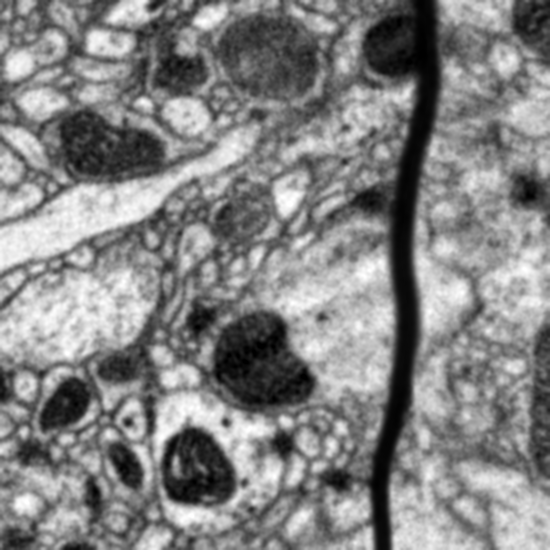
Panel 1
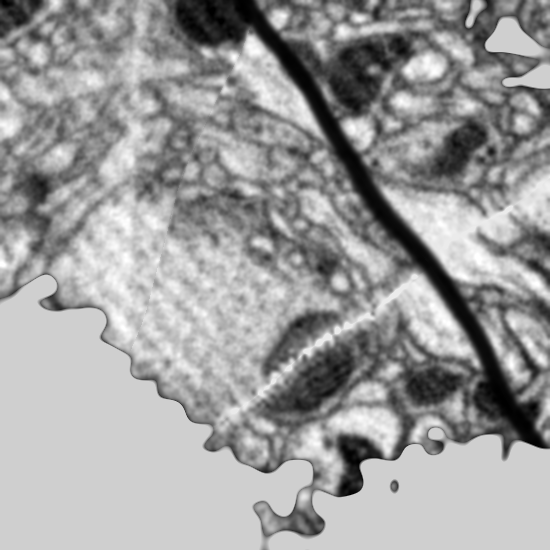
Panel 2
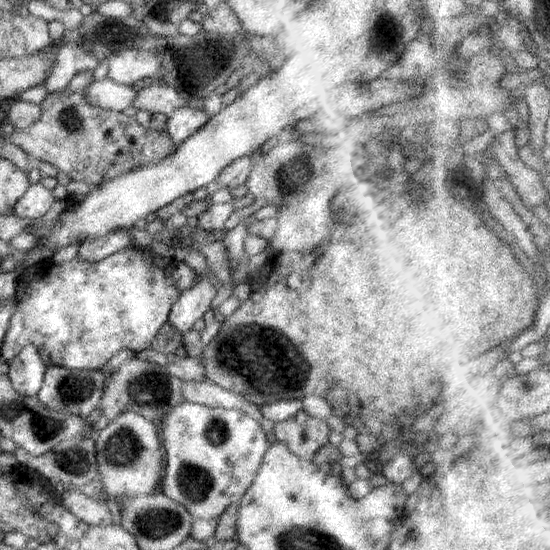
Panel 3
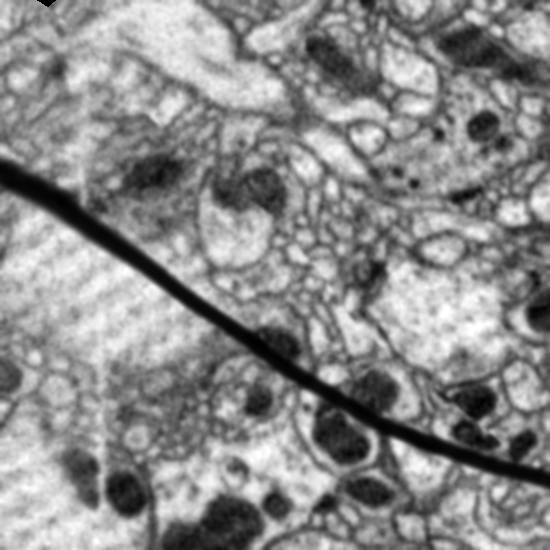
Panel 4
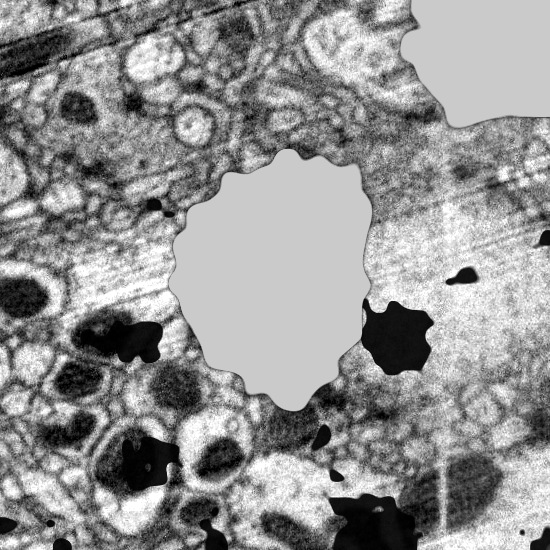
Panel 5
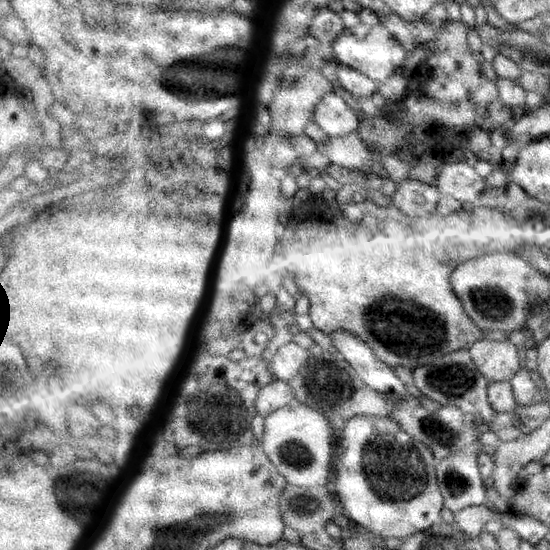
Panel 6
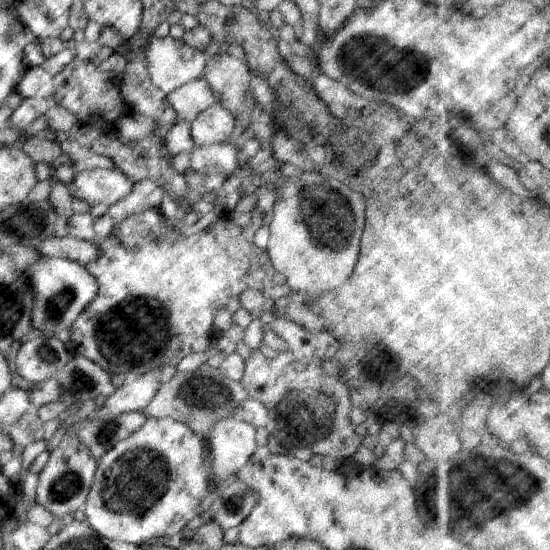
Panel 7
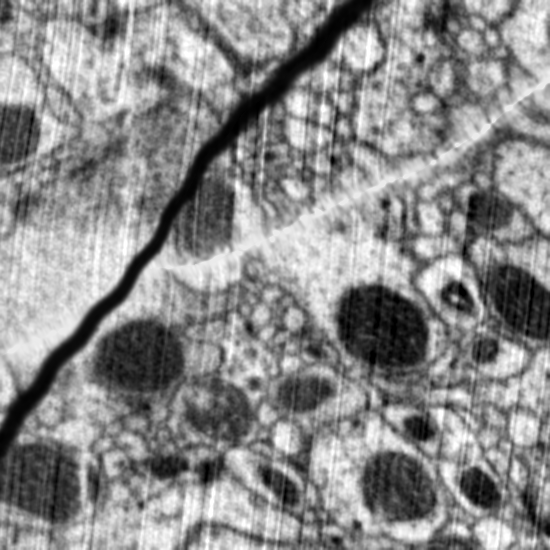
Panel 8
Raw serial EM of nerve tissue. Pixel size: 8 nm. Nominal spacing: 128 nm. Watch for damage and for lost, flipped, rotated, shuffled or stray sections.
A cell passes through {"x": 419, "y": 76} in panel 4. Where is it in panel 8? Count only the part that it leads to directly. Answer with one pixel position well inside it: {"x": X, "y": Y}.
{"x": 356, "y": 48}

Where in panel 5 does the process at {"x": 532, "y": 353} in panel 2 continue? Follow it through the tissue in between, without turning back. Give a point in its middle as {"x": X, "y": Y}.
{"x": 0, "y": 367}

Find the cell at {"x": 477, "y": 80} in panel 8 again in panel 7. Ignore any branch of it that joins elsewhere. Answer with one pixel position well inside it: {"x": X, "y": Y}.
{"x": 37, "y": 83}

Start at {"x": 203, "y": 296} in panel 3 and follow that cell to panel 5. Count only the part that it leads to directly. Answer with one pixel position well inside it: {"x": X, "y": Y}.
{"x": 167, "y": 344}

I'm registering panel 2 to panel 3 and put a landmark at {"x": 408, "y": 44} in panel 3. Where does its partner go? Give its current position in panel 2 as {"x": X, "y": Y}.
{"x": 172, "y": 20}

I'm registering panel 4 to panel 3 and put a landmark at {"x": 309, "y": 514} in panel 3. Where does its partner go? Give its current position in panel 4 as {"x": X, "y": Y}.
{"x": 242, "y": 483}

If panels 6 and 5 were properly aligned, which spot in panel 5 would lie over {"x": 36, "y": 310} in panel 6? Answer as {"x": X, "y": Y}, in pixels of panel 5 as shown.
{"x": 539, "y": 307}

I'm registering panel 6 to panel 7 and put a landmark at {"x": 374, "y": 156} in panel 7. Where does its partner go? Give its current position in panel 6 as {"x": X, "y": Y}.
{"x": 205, "y": 161}

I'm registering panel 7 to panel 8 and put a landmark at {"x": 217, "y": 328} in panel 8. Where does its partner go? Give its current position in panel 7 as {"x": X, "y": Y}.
{"x": 312, "y": 335}

